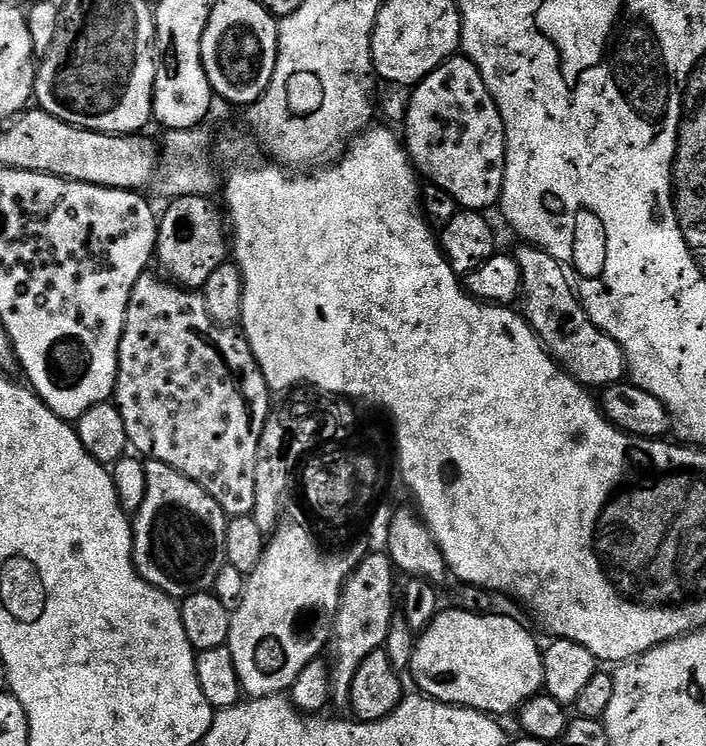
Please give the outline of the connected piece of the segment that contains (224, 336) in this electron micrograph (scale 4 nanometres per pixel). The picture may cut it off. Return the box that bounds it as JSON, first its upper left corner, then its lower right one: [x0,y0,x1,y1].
[114,271,270,518]

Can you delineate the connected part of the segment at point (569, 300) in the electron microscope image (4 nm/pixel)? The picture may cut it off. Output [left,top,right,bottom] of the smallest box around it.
[514,242,628,390]

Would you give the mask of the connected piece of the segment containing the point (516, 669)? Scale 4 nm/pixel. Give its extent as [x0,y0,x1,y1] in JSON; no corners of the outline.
[410,608,544,718]

